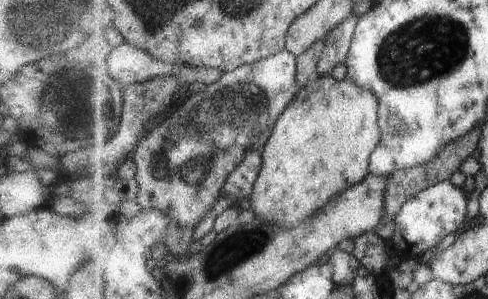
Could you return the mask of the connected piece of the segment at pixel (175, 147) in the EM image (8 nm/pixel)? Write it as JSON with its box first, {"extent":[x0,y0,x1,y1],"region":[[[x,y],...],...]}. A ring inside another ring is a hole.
{"extent":[119,50,301,228],"region":[[[288,50],[279,51],[276,55],[259,59],[251,64],[241,65],[238,69],[225,72],[225,75],[209,83],[203,93],[189,97],[185,103],[176,106],[176,111],[161,125],[145,133],[132,154],[137,165],[137,176],[132,187],[122,191],[119,199],[124,199],[140,211],[159,209],[171,217],[171,221],[179,227],[197,228],[215,203],[223,195],[223,187],[243,159],[251,151],[262,151],[271,139],[271,133],[279,115],[291,105],[291,101],[301,93],[297,69],[297,55]]]}

